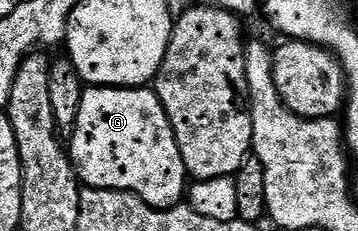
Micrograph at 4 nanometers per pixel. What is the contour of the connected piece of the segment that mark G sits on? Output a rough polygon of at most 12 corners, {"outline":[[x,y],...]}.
{"outline":[[85,87],[78,180],[164,209],[187,195],[156,90]]}

